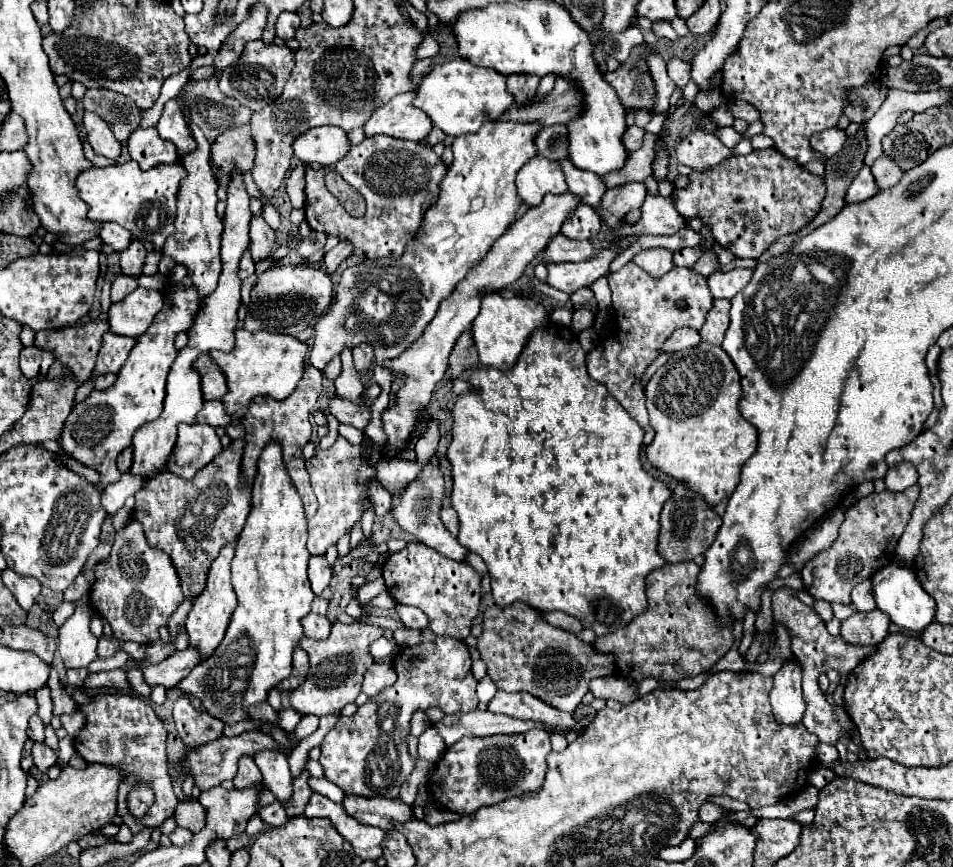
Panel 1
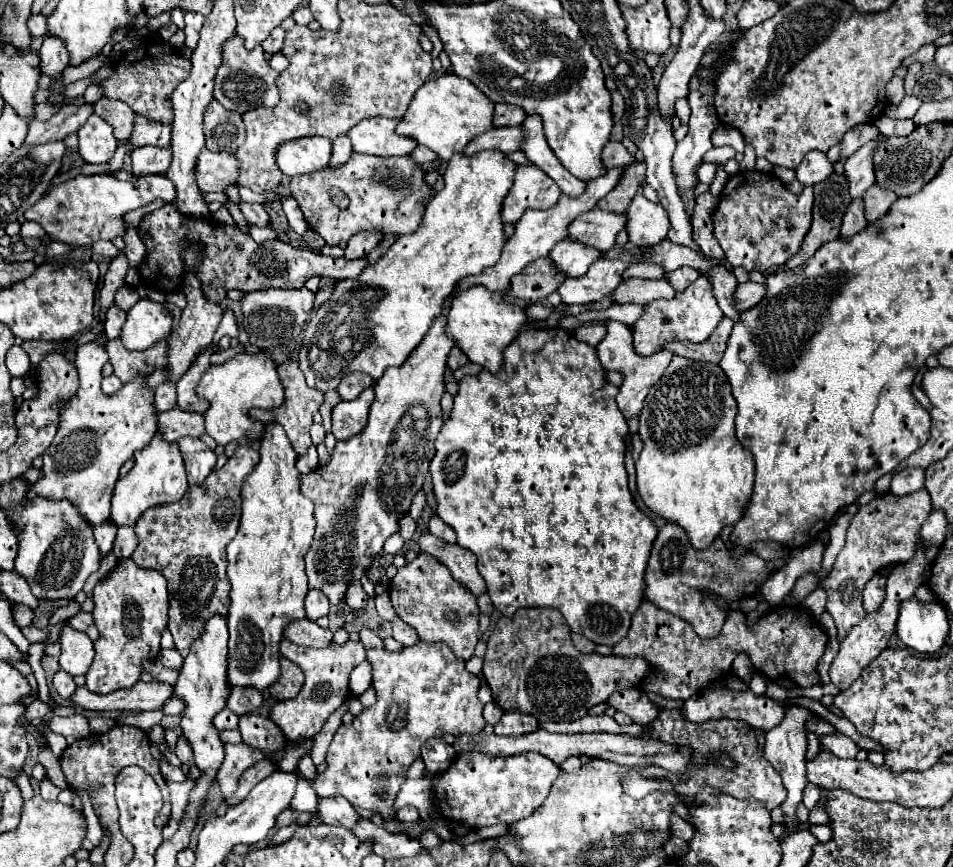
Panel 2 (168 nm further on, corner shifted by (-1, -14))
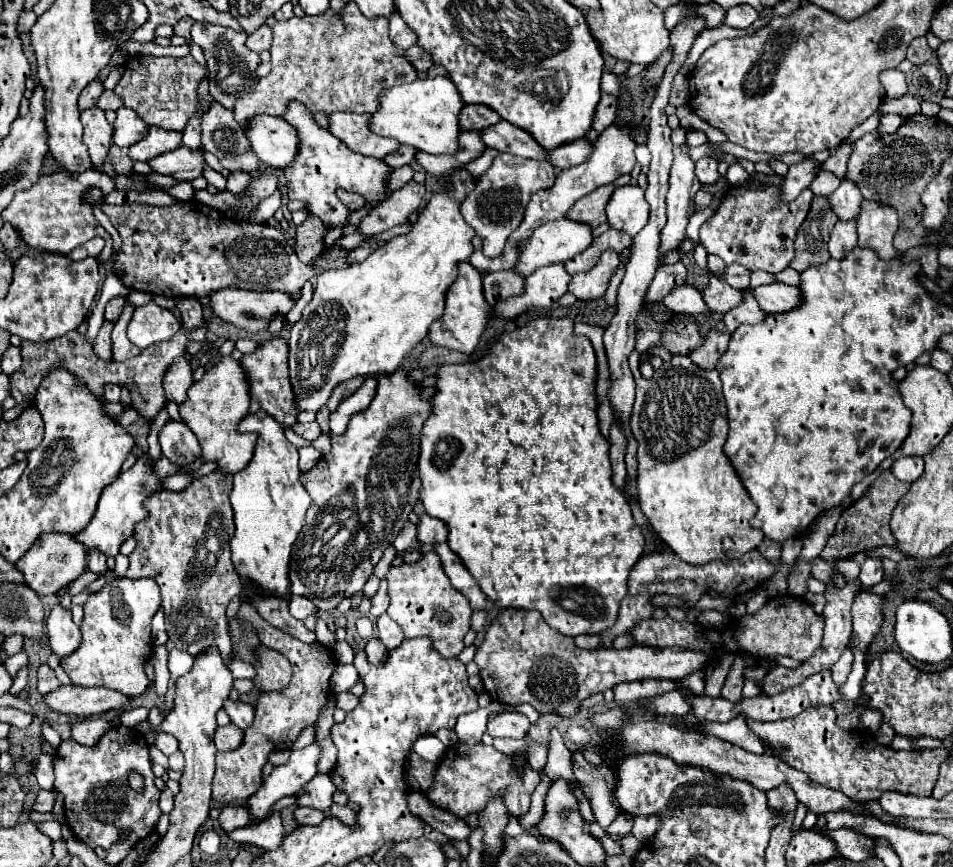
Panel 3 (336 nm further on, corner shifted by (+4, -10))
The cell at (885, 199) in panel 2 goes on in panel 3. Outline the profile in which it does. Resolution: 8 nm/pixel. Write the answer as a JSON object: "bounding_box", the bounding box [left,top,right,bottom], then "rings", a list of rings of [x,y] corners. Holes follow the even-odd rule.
{"bounding_box":[858,201,898,261],"rings":[[[864,201],[858,215],[858,247],[872,249],[884,261],[890,259],[890,247],[898,229],[898,215],[892,207]]]}

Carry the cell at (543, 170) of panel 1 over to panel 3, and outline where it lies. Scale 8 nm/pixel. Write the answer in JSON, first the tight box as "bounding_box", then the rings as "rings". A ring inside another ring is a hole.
{"bounding_box":[460,153,556,257],"rings":[[[498,153],[494,157],[490,169],[478,177],[474,189],[460,203],[462,217],[476,231],[476,235],[482,237],[482,253],[486,257],[498,257],[502,253],[506,239],[518,229],[518,223],[522,223],[530,197],[540,189],[552,187],[554,181],[556,169],[548,161],[524,159],[508,153]]]}

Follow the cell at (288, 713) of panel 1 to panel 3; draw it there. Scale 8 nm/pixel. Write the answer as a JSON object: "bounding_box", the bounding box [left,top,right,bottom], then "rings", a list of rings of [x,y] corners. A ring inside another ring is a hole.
{"bounding_box":[224,697,254,731],"rings":[[[226,697],[224,701],[224,711],[228,713],[230,721],[234,725],[238,725],[242,731],[246,727],[250,727],[250,723],[254,721],[254,707],[250,703],[244,703],[240,699],[232,699],[232,697]]]}

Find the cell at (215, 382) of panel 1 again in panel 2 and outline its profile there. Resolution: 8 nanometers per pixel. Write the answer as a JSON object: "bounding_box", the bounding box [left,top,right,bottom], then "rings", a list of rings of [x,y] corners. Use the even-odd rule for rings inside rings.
{"bounding_box":[177,351,211,413],"rings":[[[211,351],[199,355],[199,359],[195,361],[195,365],[191,365],[187,369],[187,373],[179,379],[177,383],[177,405],[183,409],[183,411],[195,411],[195,413],[205,413],[207,407],[209,407],[209,401],[199,397],[197,395],[197,383],[203,375],[203,371],[211,365],[209,363],[209,357],[211,357]]]}

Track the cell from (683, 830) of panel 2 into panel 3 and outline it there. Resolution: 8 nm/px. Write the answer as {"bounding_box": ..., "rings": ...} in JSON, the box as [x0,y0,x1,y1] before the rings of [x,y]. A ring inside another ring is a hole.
{"bounding_box":[632,817,660,843],"rings":[[[636,817],[634,819],[634,827],[632,827],[632,835],[640,841],[640,843],[648,843],[654,835],[654,831],[660,827],[658,817]]]}

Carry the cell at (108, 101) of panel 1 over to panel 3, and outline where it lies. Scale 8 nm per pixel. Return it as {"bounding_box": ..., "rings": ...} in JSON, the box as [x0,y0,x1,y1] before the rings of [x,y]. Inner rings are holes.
{"bounding_box":[98,91,124,109],"rings":[[[104,91],[102,95],[100,95],[100,99],[98,99],[98,107],[100,109],[120,109],[124,105],[124,101],[122,101],[122,97],[120,95],[116,95],[114,91]]]}

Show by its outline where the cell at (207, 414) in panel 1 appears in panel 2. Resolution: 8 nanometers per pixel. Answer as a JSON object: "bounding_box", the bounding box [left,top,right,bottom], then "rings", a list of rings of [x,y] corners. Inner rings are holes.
{"bounding_box":[157,407,207,441],"rings":[[[179,407],[165,411],[165,413],[157,413],[157,421],[159,421],[159,431],[163,433],[167,441],[177,441],[187,435],[201,437],[207,433],[201,413],[183,411]]]}

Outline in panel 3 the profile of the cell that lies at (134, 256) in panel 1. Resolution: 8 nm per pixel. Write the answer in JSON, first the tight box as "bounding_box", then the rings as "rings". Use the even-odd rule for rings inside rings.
{"bounding_box":[104,297,124,323],"rings":[[[114,297],[108,305],[106,305],[106,311],[104,311],[104,319],[110,321],[110,323],[116,323],[120,313],[124,309],[124,297]]]}

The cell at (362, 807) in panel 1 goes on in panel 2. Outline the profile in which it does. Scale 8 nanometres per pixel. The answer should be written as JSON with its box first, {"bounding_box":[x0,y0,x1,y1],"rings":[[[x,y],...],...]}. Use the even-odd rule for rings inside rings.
{"bounding_box":[319,797,361,829],"rings":[[[335,797],[335,799],[321,799],[321,805],[319,805],[319,813],[323,815],[323,821],[327,825],[335,825],[335,827],[347,827],[347,829],[353,829],[361,815],[357,813],[355,805],[349,803],[347,799],[343,797]]]}

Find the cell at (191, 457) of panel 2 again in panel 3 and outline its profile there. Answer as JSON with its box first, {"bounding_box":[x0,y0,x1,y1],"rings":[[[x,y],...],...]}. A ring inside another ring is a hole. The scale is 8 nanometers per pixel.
{"bounding_box":[160,421,198,465],"rings":[[[168,421],[160,429],[162,453],[176,465],[190,465],[198,459],[198,441],[194,433],[178,421]]]}

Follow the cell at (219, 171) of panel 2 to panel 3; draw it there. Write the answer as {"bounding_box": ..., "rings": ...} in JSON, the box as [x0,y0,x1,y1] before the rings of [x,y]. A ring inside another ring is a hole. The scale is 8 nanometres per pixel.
{"bounding_box":[148,147,204,181],"rings":[[[178,147],[168,151],[166,155],[158,155],[148,161],[150,169],[160,175],[170,175],[178,181],[192,181],[202,175],[204,155],[202,151],[190,151],[186,147]]]}

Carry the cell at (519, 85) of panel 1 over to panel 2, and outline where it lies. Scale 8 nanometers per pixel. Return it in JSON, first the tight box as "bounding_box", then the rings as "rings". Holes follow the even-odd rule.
{"bounding_box":[495,103,527,127],"rings":[[[497,103],[495,105],[495,127],[513,127],[523,123],[527,113],[523,107],[515,107],[509,103]]]}

